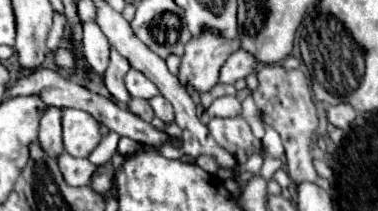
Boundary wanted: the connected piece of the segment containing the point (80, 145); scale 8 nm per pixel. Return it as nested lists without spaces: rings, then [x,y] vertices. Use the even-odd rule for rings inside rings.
[[[64,109],[62,129],[64,129],[64,149],[72,157],[88,157],[100,143],[98,121],[86,111]]]

